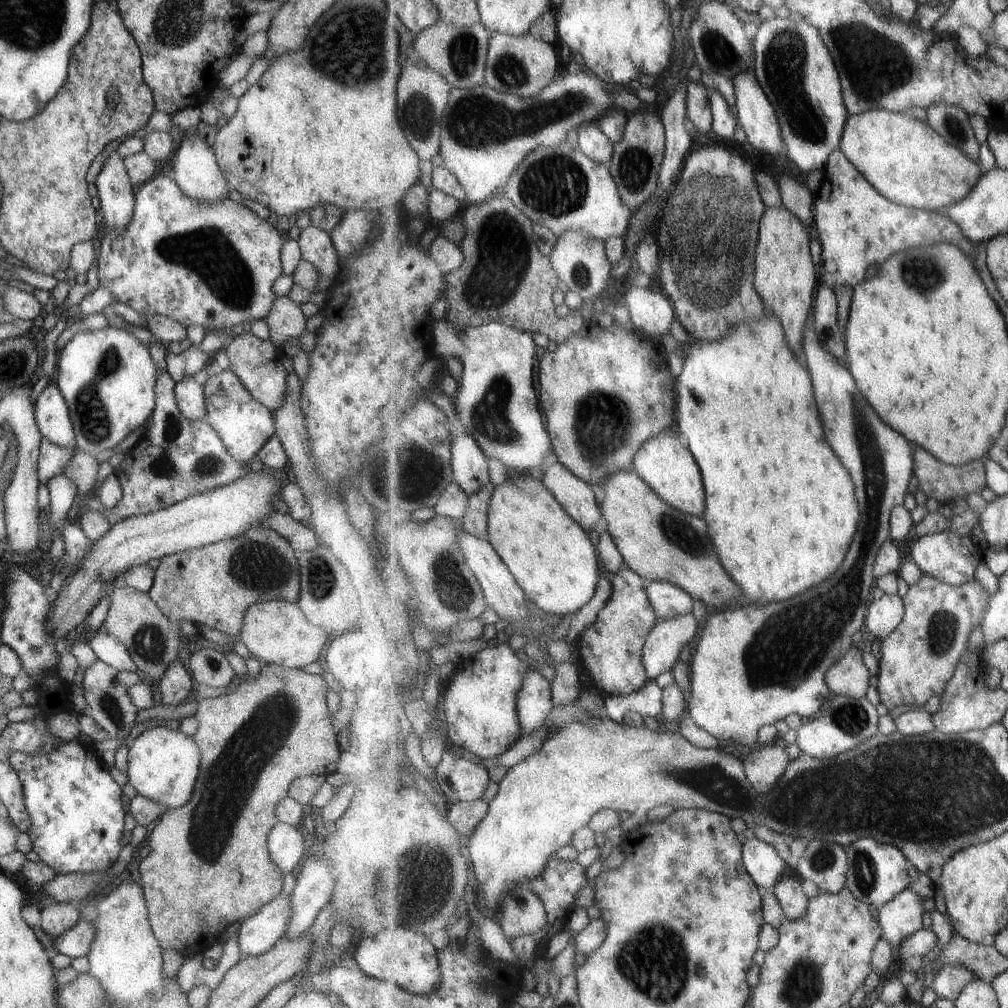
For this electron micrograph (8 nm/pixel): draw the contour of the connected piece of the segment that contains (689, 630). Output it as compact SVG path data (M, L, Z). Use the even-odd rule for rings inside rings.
M693 615L657 623L646 640L642 658L650 680L659 678L663 672L671 672L681 656L681 648L691 642L697 632L701 629Z

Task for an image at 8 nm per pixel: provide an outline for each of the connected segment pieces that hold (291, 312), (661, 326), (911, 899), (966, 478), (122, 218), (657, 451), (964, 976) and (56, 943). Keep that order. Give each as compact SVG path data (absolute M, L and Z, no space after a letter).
M287 295L277 296L271 303L264 321L267 323L270 341L279 348L282 342L304 332L306 318L302 306L291 301Z
M628 287L624 298L637 330L651 338L668 335L676 309L667 294L648 287Z
M909 887L878 912L882 938L890 942L896 952L906 938L923 930L923 902L925 898Z
M917 446L913 450L914 474L918 479L922 492L929 498L934 498L942 508L955 498L964 499L969 494L981 494L988 487L986 466L984 460L973 461L965 465L948 465L941 462L933 453Z
M117 151L111 152L103 160L101 169L97 172L94 182L100 200L99 219L103 220L106 230L125 228L132 213L134 192L131 190L131 183L122 160L123 157Z
M661 434L645 443L637 452L634 460L635 472L645 481L657 494L668 501L676 509L684 513L705 516L705 487L701 469L697 466L693 454L687 450L678 438L671 438L669 434Z
M957 964L942 968L934 977L929 977L929 983L937 996L955 1003L964 988L977 979L972 971Z
M79 919L71 928L51 937L52 946L57 953L68 956L70 959L82 957L87 954L93 935L92 922Z

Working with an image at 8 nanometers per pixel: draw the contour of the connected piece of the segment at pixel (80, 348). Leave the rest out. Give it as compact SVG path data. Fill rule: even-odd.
M109 327L75 333L57 352L52 377L65 401L75 437L74 446L90 453L113 448L150 416L154 407L156 367L147 347L131 333Z

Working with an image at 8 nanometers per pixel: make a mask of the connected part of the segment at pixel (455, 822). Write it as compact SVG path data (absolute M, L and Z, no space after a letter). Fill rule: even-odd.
M483 800L461 801L447 808L448 816L452 825L460 832L467 841L485 820L490 803Z

